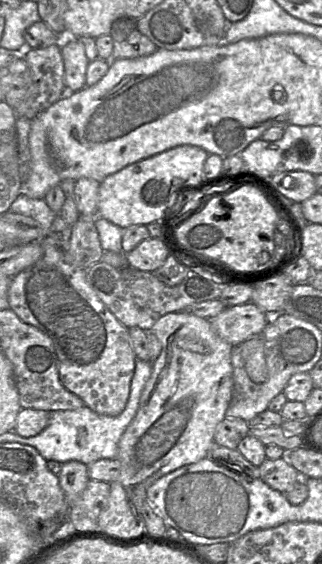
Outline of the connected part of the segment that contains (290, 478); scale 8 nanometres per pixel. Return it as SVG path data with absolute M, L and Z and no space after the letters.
M286 457L266 458L259 469L260 479L281 493L289 491L302 478Z

